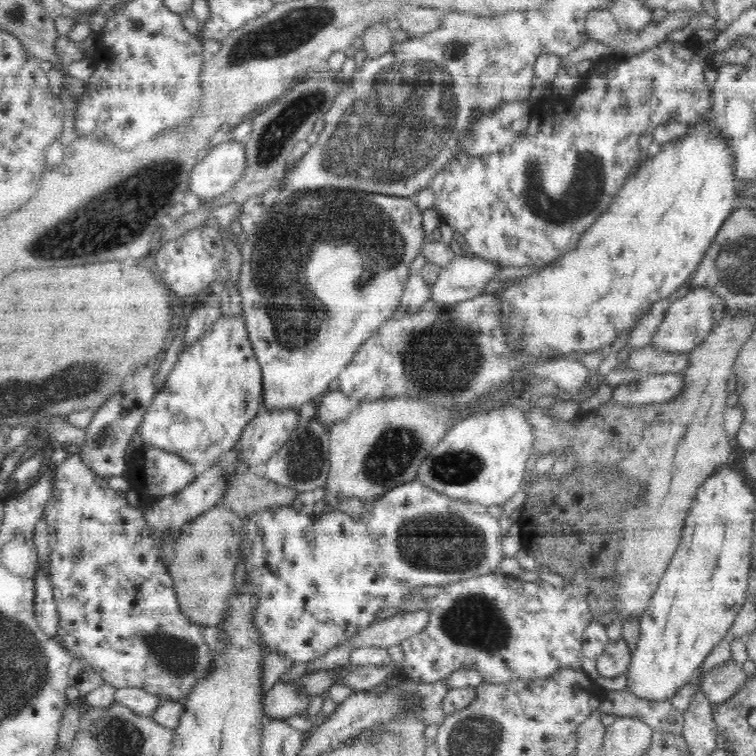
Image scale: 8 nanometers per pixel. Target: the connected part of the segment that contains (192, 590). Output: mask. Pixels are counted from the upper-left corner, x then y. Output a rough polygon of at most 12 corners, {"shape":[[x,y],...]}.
{"shape":[[218,505],[182,526],[167,569],[180,612],[220,626],[241,520]]}

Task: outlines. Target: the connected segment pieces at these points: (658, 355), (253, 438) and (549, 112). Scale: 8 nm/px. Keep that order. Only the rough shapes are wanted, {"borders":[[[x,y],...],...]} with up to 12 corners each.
{"borders":[[[647,345],[633,349],[629,369],[642,376],[682,373],[690,353]],[[298,409],[256,413],[236,444],[246,469],[290,439]],[[694,34],[534,75],[525,131],[430,185],[470,253],[546,267],[709,118]]]}

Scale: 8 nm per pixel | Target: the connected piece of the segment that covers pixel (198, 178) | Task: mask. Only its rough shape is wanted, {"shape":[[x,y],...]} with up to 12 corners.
{"shape":[[222,141],[194,166],[188,189],[209,201],[246,168],[245,141]]}

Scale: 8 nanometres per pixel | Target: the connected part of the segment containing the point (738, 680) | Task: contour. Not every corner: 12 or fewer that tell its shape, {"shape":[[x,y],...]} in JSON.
{"shape":[[731,658],[706,672],[699,688],[714,706],[745,683]]}

